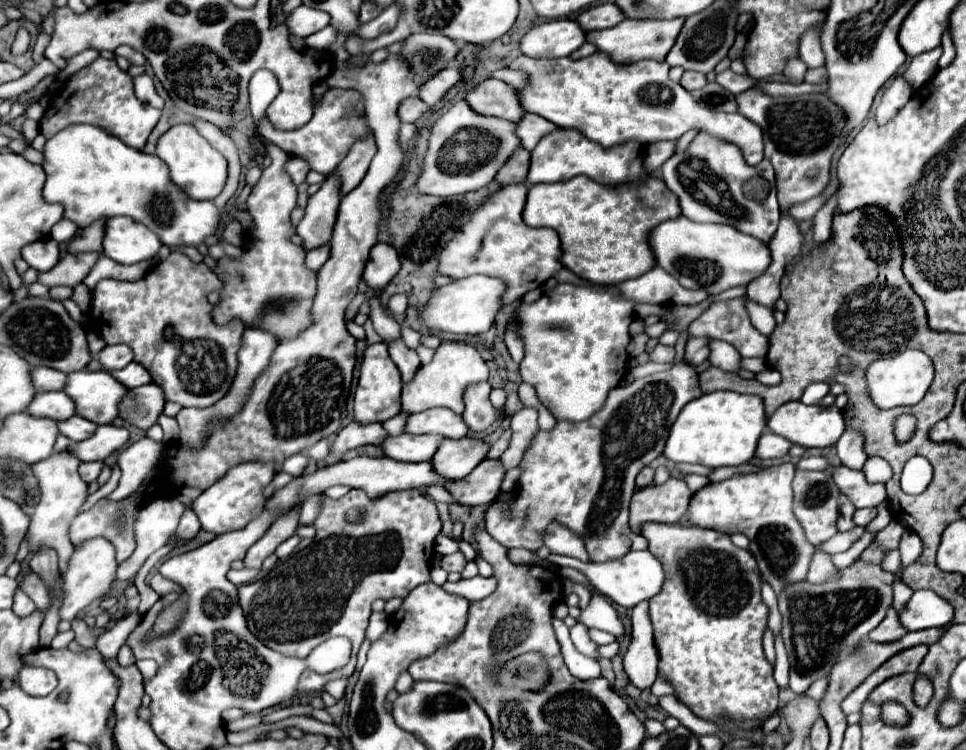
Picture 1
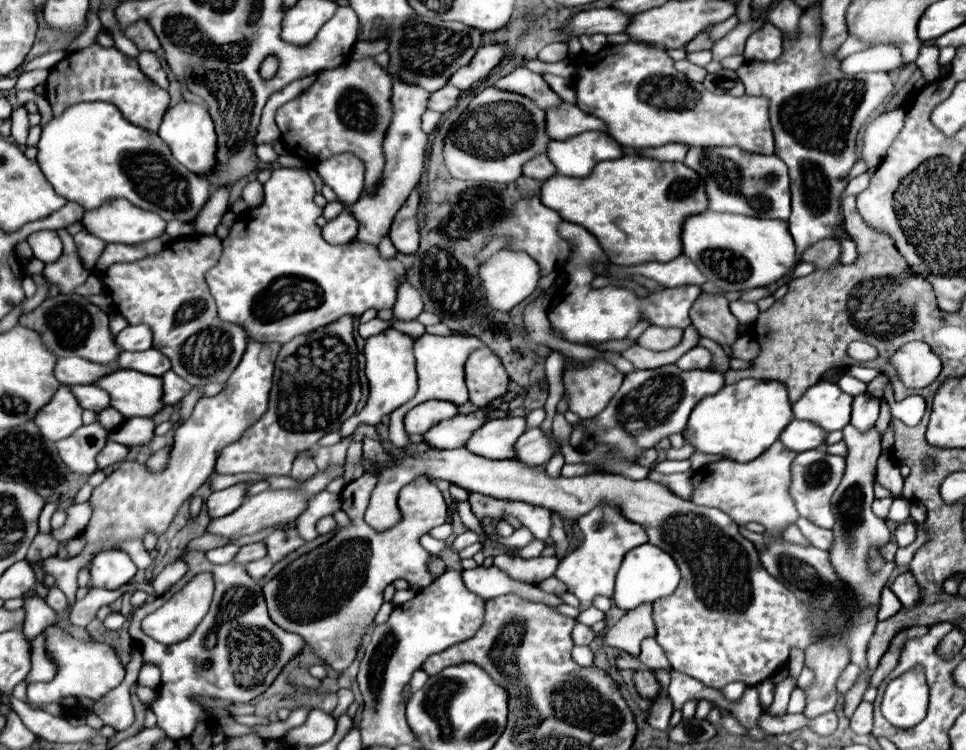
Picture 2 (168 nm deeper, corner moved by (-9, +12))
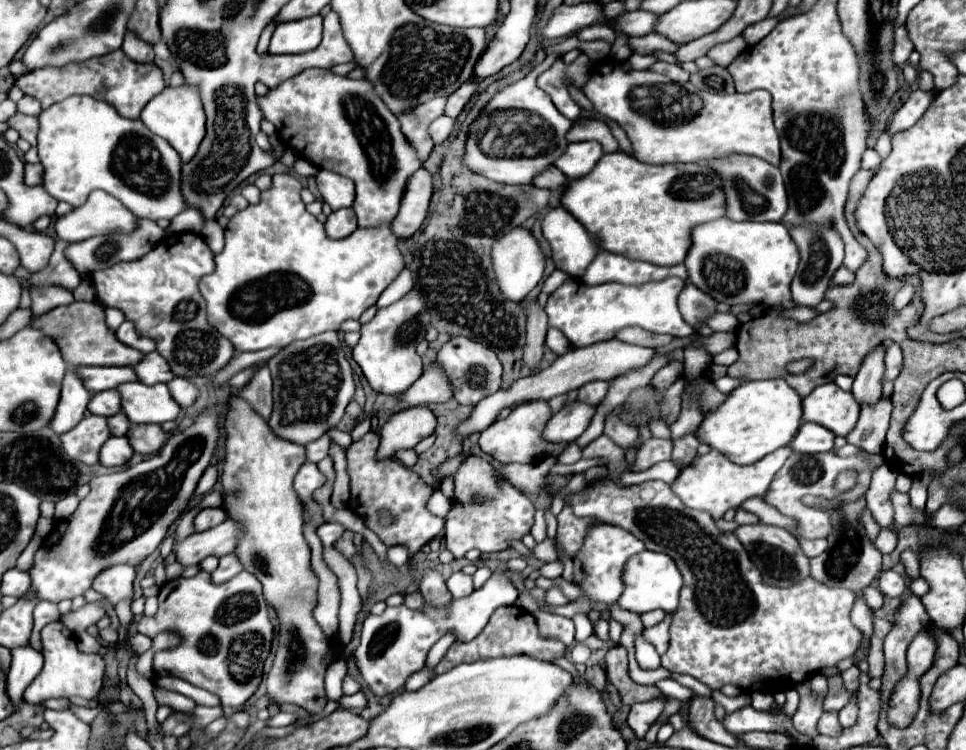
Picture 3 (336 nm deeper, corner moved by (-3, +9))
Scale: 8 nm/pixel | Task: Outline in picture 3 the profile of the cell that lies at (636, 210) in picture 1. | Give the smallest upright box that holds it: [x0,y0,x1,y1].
[560,151,724,267]

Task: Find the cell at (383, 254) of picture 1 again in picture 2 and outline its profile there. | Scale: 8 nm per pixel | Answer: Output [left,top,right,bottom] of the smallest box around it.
[390,186,420,254]

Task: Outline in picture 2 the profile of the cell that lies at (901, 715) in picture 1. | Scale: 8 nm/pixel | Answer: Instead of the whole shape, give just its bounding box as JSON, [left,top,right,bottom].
[882,668,928,728]

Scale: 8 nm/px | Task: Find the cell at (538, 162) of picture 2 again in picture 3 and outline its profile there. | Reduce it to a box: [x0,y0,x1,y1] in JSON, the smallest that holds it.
[532,165,566,189]

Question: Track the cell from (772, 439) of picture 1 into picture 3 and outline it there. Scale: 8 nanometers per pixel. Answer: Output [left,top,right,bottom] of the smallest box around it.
[790,423,834,453]

